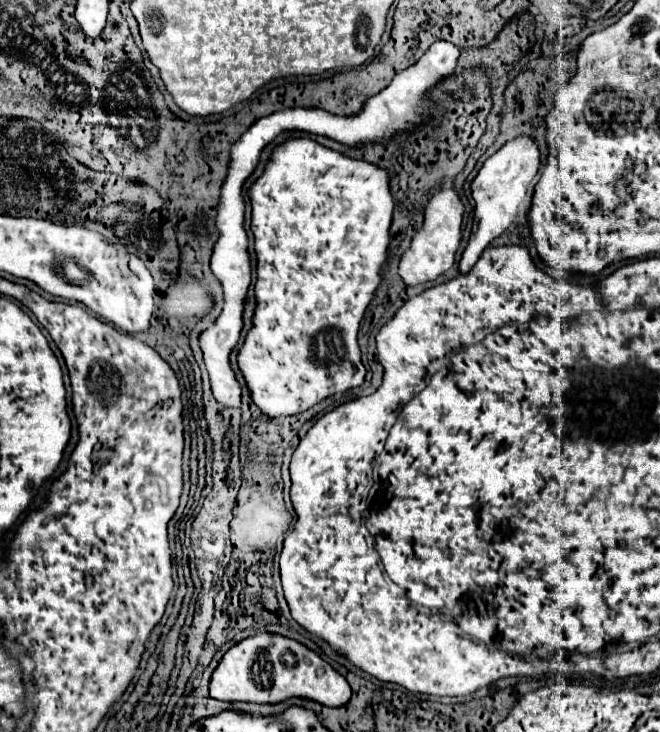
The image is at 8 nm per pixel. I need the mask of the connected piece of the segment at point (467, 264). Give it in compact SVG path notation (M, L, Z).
M518 137L510 143L506 143L490 159L486 159L478 177L472 183L472 197L476 201L474 223L472 223L470 241L458 263L458 273L468 273L474 267L474 263L478 261L480 253L490 245L490 241L508 229L508 225L514 221L514 217L518 213L520 197L526 195L526 187L532 181L532 177L536 175L538 167L540 167L540 153L538 153L536 143L530 137Z

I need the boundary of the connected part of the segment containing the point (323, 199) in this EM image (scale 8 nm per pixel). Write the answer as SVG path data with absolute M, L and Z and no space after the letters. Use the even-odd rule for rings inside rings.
M288 139L284 145L276 147L272 153L270 163L266 165L262 177L250 187L250 201L252 201L252 233L256 239L256 253L258 253L258 269L256 269L256 315L254 315L254 327L248 331L246 341L240 349L238 355L238 367L244 373L244 379L252 391L254 403L260 407L260 411L268 417L280 417L280 415L296 415L312 405L320 403L322 399L334 395L334 393L344 393L352 387L360 387L364 383L366 369L362 365L362 355L358 347L358 325L364 317L364 311L368 303L374 297L374 291L380 283L380 269L386 261L386 249L390 243L390 225L392 225L392 211L394 211L394 201L390 195L388 187L388 171L386 169L376 169L370 163L364 161L354 161L338 151L326 149L318 145L312 139Z

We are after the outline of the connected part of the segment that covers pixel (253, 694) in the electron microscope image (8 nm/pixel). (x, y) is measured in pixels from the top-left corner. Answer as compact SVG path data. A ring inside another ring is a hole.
M256 635L234 645L210 681L210 697L230 703L282 703L292 697L310 699L326 707L342 707L348 703L352 691L342 675L338 675L326 661L306 649L294 639L282 635Z

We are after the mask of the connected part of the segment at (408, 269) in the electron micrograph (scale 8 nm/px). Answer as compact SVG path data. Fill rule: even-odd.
M442 187L430 197L424 211L424 225L420 231L416 231L410 247L406 249L406 253L398 263L398 275L402 277L404 285L434 281L454 265L454 253L460 245L462 215L464 215L464 205L454 187Z

